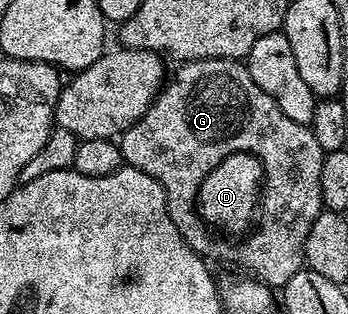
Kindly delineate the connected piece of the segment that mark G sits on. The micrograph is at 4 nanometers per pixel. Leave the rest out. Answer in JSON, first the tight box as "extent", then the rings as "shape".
{"extent":[117,60,325,290],"shape":[[[188,60],[180,63],[179,68],[175,72],[175,77],[168,79],[164,83],[160,93],[151,101],[149,110],[143,117],[133,126],[129,126],[118,137],[117,143],[123,162],[126,167],[136,168],[145,174],[149,174],[153,178],[157,178],[157,182],[161,182],[161,186],[167,192],[167,207],[171,209],[171,217],[177,225],[182,225],[183,215],[187,211],[196,207],[196,200],[199,196],[199,187],[201,187],[203,179],[209,174],[214,167],[234,152],[249,152],[260,160],[263,167],[263,181],[261,187],[261,199],[258,201],[257,223],[250,229],[249,235],[244,239],[243,245],[235,244],[230,248],[227,244],[214,244],[211,240],[194,240],[190,241],[191,249],[199,253],[204,260],[214,262],[220,260],[223,264],[236,264],[239,268],[244,268],[244,273],[250,274],[260,284],[267,285],[272,290],[281,290],[285,286],[285,282],[289,282],[289,278],[293,278],[293,274],[302,272],[305,267],[303,255],[305,254],[305,238],[309,234],[309,226],[313,226],[313,222],[319,217],[319,213],[324,211],[323,199],[321,198],[321,162],[325,153],[321,150],[321,146],[317,146],[317,138],[313,138],[313,130],[310,126],[301,122],[293,122],[293,118],[285,118],[285,114],[281,114],[281,106],[277,106],[277,102],[273,102],[273,98],[269,98],[269,94],[265,94],[265,90],[261,90],[261,86],[257,86],[257,82],[253,82],[253,78],[249,78],[249,70],[246,63],[237,60]]]}

